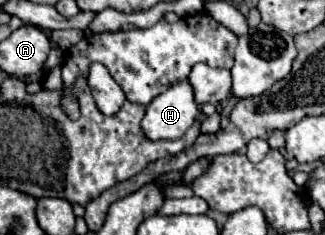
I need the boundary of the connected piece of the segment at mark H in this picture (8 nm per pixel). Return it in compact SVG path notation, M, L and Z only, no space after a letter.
M184 80L184 82L178 82L178 84L170 86L164 94L156 96L146 106L146 114L140 122L140 126L142 126L144 136L150 138L150 140L178 140L192 126L192 122L198 118L198 114L200 114L200 110L194 102L194 90L192 90L190 82Z

